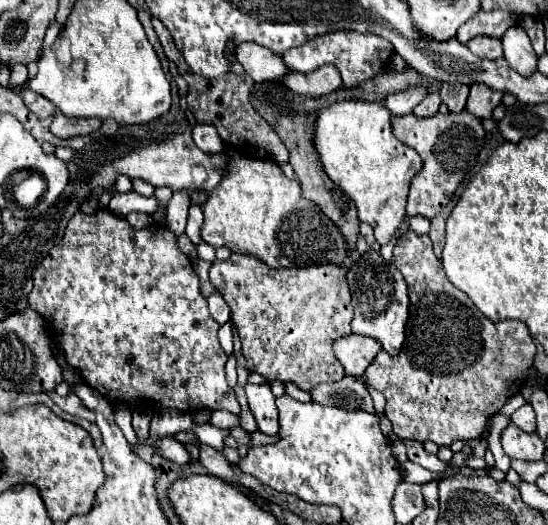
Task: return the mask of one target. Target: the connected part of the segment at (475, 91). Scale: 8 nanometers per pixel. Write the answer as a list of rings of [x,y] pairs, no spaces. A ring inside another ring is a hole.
[[[472,84],[466,110],[476,118],[490,118],[492,110],[502,102],[502,92],[488,88],[486,84]]]

